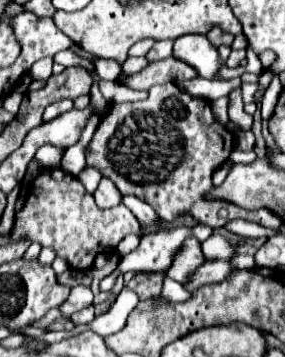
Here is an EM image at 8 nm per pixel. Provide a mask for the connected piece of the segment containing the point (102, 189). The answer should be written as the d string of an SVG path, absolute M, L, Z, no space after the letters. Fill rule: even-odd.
M104 177L94 193L94 199L100 209L110 209L110 207L116 207L122 203L122 193L116 189L116 185L110 179Z

